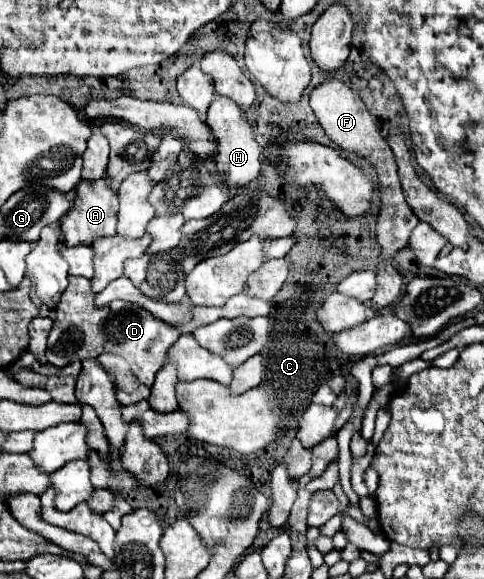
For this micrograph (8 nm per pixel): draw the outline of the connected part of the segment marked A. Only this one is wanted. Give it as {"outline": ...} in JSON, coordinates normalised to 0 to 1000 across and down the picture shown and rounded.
{"outline":[[[211,307],[194,318],[165,314],[153,359],[124,380],[132,421],[136,425],[186,425],[194,418],[194,411],[236,408],[240,404],[240,373],[244,373],[244,342],[227,328],[219,307]]]}

